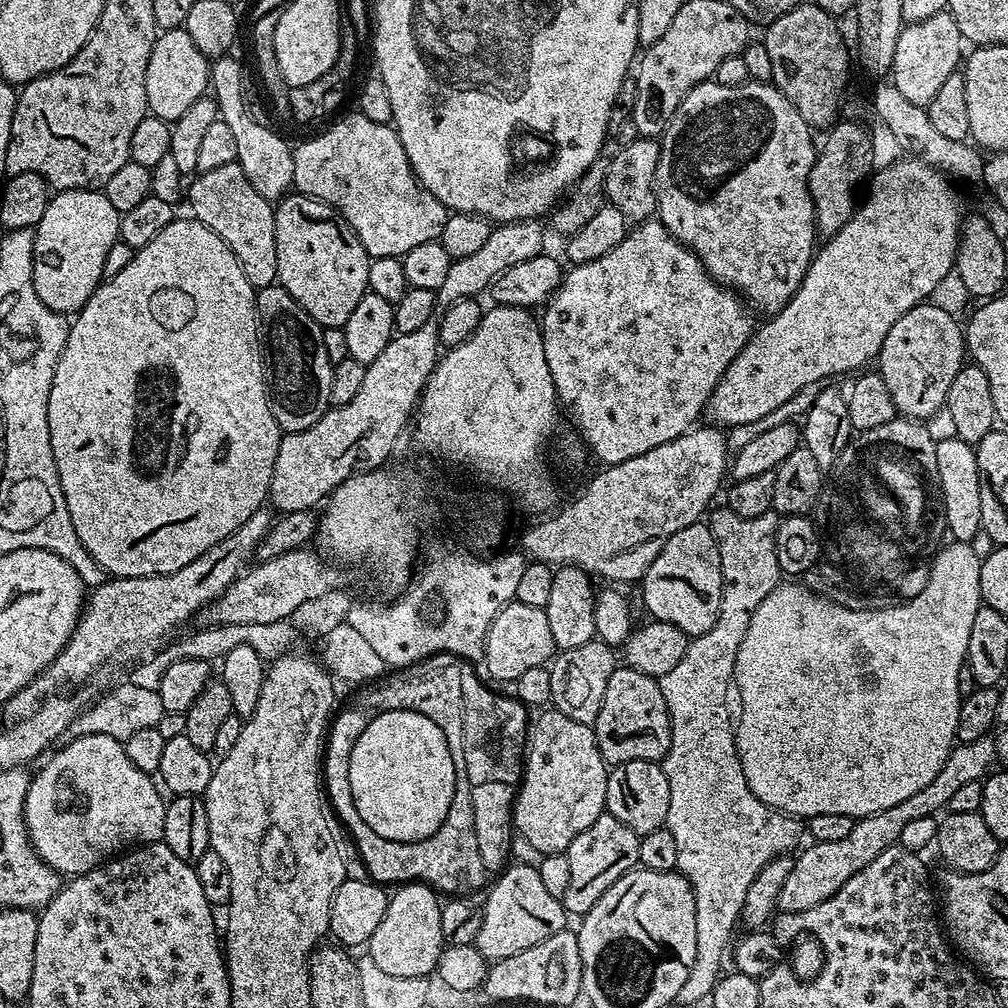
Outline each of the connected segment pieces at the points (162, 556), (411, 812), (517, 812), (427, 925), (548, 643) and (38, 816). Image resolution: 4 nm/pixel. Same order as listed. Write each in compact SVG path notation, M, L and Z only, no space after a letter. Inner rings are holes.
M173 218L158 238L136 249L134 258L116 277L104 280L96 287L92 297L80 307L71 321L66 346L60 352L54 382L50 386L50 446L54 450L54 466L66 498L66 510L70 510L70 522L74 522L74 530L78 530L78 538L82 546L86 546L90 558L94 558L98 567L112 578L165 576L182 570L182 566L190 566L194 558L209 552L218 542L234 534L234 530L238 530L250 514L265 507L274 462L278 458L282 430L268 401L264 353L256 318L257 289L246 278L230 246L226 246L218 234L194 218L187 219Z
M414 710L375 713L350 754L350 790L347 795L360 815L359 823L390 842L405 844L430 838L430 834L434 834L434 830L446 822L455 785L454 758L446 742L446 734L442 734L442 730L438 730L438 726L434 726L426 714L418 714Z
M540 710L531 717L528 741L524 743L524 774L516 792L514 805L514 828L526 842L532 843L546 854L567 853L570 842L582 834L600 816L605 815L606 782L609 765L605 764L596 741L593 725L574 722L566 714L555 710Z
M413 882L401 884L389 895L386 914L382 923L370 934L366 945L366 955L374 960L376 966L386 970L389 974L398 975L399 978L431 977L437 971L440 962L440 953L446 945L442 938L442 914L440 913L441 897L427 884Z
M513 600L500 611L494 622L490 622L482 664L483 667L488 667L488 672L494 679L514 682L518 674L522 674L525 670L545 667L553 659L556 651L556 643L550 635L550 622L543 608L526 606Z
M92 734L71 739L62 750L58 751L36 774L31 777L28 783L26 796L26 806L24 807L24 821L27 822L28 838L34 845L36 852L53 869L64 876L73 876L86 873L91 869L99 867L107 859L115 857L118 853L126 849L143 846L145 844L159 843L165 832L165 810L167 803L165 797L162 798L161 789L153 780L153 777L131 762L126 755L126 750L121 741L112 736Z

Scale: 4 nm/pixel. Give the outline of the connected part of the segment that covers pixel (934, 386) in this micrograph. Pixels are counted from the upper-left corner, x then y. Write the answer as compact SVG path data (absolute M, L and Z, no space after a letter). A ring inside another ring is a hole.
M933 302L917 304L886 334L878 357L878 371L886 382L886 390L894 398L894 406L901 417L927 421L945 407L950 382L966 363L966 332L944 308ZM880 364L880 365L879 365Z

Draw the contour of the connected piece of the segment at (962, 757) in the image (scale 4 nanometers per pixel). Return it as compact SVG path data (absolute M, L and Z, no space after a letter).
M987 735L978 738L973 744L957 743L946 758L946 766L942 766L938 778L934 778L930 786L906 798L906 802L890 806L890 810L882 810L857 819L850 834L846 834L846 838L840 839L839 842L809 843L809 848L800 857L795 857L790 878L786 878L786 886L782 886L779 911L801 912L826 902L826 898L838 894L838 890L842 890L842 886L846 886L846 882L850 882L850 878L854 878L858 870L866 870L866 866L870 866L870 862L874 862L874 858L878 858L882 850L893 847L899 841L902 830L913 818L926 818L943 813L948 807L950 797L963 784L975 780L983 781L993 771L992 763L996 760L996 744L992 739L991 735Z

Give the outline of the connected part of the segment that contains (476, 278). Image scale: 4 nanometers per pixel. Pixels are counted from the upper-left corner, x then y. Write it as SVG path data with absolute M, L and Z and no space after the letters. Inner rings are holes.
M539 219L515 220L509 224L497 223L493 227L490 238L475 253L466 258L453 260L450 271L446 273L442 286L436 293L436 307L443 310L459 300L471 300L479 297L480 291L487 289L493 280L498 278L510 266L518 266L518 262L526 262L526 258L534 258L545 251L544 228Z

